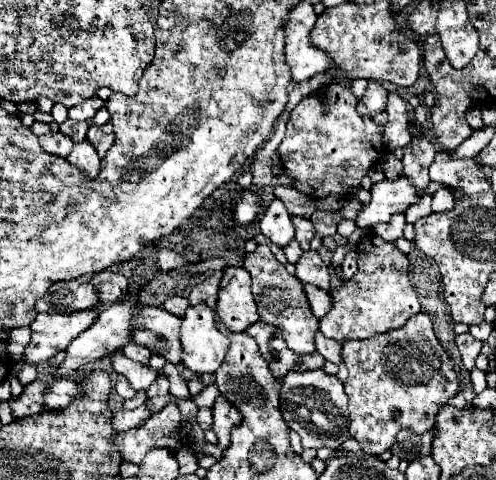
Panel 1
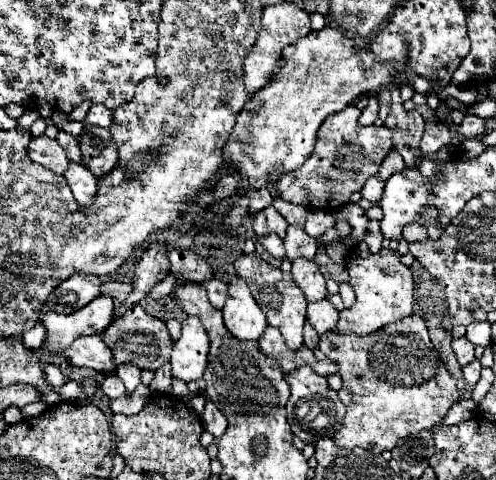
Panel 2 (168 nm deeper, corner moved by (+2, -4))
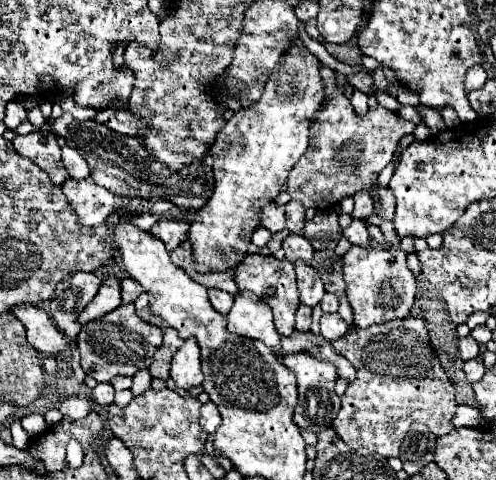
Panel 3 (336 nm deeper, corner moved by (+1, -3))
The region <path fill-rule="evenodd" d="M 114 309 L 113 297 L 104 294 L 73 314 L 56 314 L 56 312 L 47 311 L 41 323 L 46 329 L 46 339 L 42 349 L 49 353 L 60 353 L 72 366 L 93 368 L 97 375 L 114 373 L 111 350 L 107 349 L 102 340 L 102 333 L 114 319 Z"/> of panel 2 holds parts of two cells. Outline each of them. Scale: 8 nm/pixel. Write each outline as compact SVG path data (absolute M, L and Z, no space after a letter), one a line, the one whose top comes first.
M104 294L73 314L56 314L47 311L41 323L46 329L46 339L42 349L49 353L59 353L68 345L72 345L75 337L102 335L114 319L114 309L113 297Z
M102 335L78 336L72 345L59 351L72 366L93 368L97 375L114 373L112 353L103 343Z

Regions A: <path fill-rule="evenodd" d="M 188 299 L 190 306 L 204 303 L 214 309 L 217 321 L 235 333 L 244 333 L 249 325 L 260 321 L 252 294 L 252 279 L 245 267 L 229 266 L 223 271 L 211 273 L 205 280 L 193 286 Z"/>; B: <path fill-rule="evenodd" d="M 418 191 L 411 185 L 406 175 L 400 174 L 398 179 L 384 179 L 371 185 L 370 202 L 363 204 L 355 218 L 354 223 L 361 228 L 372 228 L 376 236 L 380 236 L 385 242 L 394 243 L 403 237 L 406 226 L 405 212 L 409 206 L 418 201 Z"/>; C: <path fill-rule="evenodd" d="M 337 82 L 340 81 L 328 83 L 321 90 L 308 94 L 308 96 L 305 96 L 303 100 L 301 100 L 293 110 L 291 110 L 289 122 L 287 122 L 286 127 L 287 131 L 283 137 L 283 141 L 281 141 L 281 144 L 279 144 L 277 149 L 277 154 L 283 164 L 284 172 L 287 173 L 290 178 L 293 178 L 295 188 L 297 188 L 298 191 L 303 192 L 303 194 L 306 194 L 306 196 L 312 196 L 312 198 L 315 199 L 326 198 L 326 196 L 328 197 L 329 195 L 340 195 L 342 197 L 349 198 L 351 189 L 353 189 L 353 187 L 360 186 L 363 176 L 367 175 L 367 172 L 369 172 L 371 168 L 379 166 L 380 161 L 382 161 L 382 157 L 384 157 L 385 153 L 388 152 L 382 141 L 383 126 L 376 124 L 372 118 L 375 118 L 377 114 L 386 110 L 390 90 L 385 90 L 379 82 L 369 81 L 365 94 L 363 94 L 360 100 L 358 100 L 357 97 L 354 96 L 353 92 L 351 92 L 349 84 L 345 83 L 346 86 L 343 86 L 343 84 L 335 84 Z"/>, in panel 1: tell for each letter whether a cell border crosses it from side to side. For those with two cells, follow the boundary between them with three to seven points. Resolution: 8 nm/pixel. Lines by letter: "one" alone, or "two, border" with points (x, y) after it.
A: two, border (222, 271), (218, 290), (214, 308)
B: two, border (403, 213), (395, 213), (387, 221), (376, 223), (371, 227)
C: two, border (358, 100), (355, 108), (371, 119)

